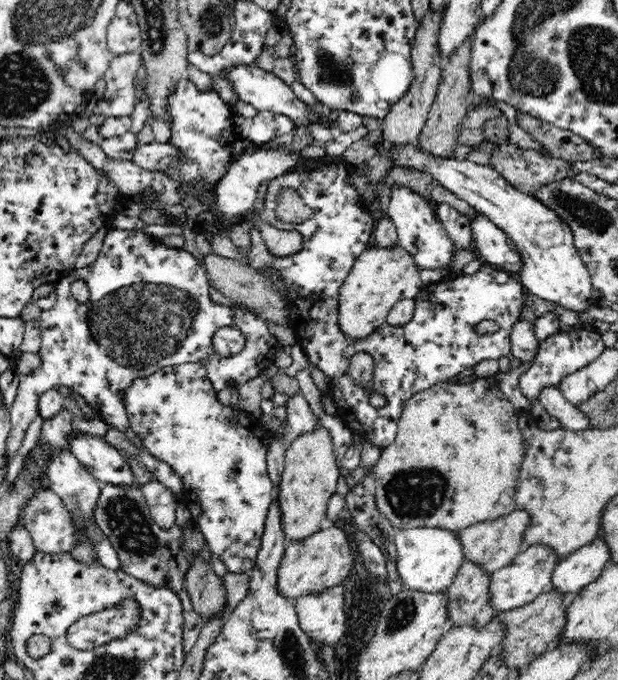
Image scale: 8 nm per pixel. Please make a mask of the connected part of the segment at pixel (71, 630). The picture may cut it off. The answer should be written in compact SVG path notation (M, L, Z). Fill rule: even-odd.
M125 597L102 612L80 617L68 628L66 638L78 650L98 648L112 640L126 638L140 626L140 605Z

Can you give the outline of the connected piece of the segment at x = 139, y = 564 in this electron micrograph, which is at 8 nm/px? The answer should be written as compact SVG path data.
M138 481L134 486L128 486L128 488L105 484L102 485L102 490L95 510L97 530L108 538L113 550L118 554L120 569L124 573L145 583L159 585L160 588L170 588L178 593L183 605L185 621L183 649L185 656L188 656L206 624L206 621L202 620L200 615L194 611L190 595L184 585L186 574L195 564L196 556L190 550L183 549L184 545L180 545L180 539L182 539L183 525L192 519L193 509L189 505L178 505L177 524L164 530L154 524Z

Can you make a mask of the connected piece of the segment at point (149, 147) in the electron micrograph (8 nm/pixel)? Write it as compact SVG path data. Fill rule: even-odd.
M153 142L138 146L131 161L146 170L160 172L176 165L178 158L180 158L180 153L172 144Z

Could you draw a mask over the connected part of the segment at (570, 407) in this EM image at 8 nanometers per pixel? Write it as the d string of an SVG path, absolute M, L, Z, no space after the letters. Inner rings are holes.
M546 386L540 390L539 402L550 416L560 421L560 428L576 431L590 429L590 419L573 405L556 386Z

